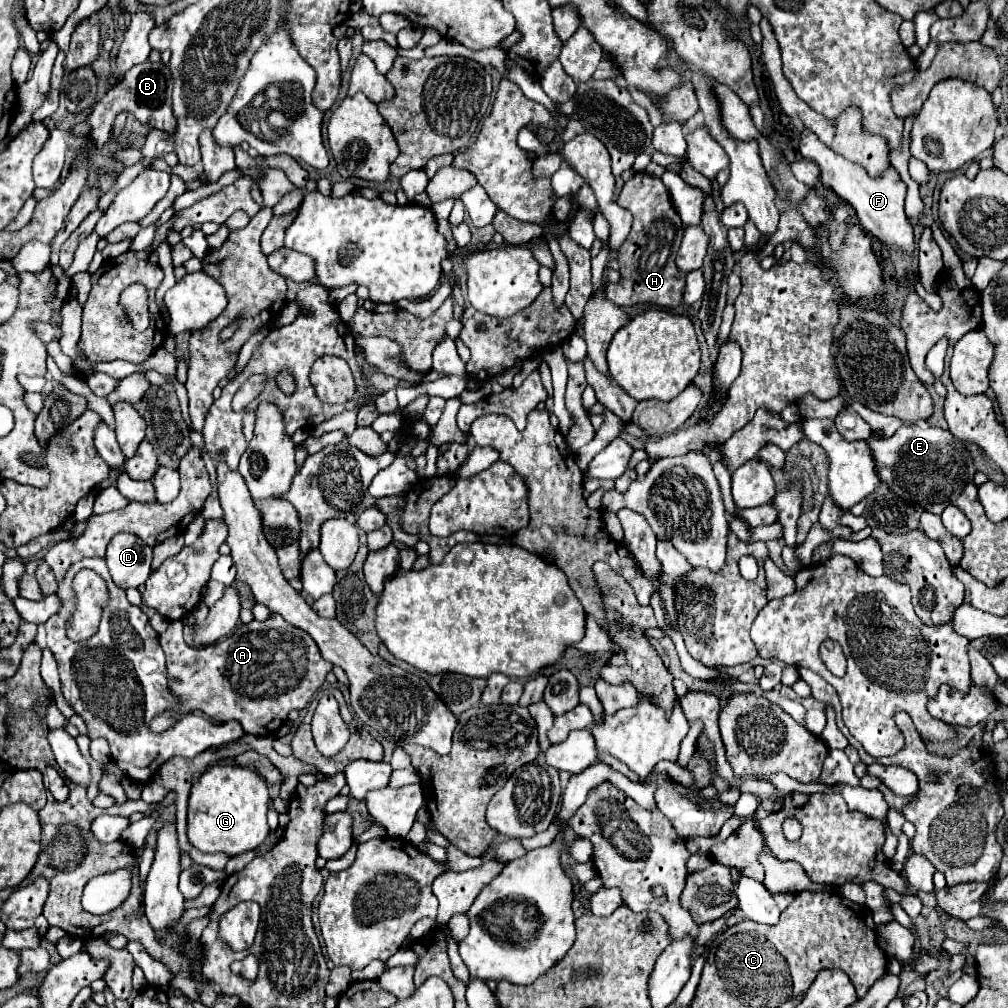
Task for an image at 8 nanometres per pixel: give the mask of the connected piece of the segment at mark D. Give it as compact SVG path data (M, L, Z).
M120 533L108 543L106 563L118 587L142 587L152 571L152 547L132 533Z

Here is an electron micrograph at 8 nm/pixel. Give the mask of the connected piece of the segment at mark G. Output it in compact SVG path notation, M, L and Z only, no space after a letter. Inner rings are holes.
M212 765L208 767L192 785L188 799L188 839L190 843L204 853L228 853L240 855L244 851L252 851L268 837L270 827L266 821L268 811L268 783L248 767L228 767L228 765Z

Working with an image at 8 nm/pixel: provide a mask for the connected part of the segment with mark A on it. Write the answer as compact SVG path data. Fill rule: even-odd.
M272 613L266 621L252 621L218 641L216 645L204 647L204 649L194 649L188 647L182 641L182 621L172 621L168 629L160 635L160 645L166 653L166 667L168 667L168 677L170 677L170 689L180 695L182 699L182 709L180 711L204 711L210 719L214 721L230 721L236 719L240 721L242 729L252 735L274 735L288 719L288 713L292 709L302 711L312 695L322 687L326 675L332 671L332 663L328 663L322 655L320 649L316 647L314 639L300 631L298 627L292 627L280 615Z

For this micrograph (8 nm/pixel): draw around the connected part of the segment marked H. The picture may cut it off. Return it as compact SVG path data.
M636 173L628 179L620 191L620 205L632 211L634 223L628 239L618 251L618 263L622 273L620 285L608 285L606 295L616 305L636 305L636 303L656 303L660 307L678 307L682 303L682 291L686 283L686 273L678 271L674 257L676 247L684 235L684 223L676 213L664 183L648 173Z

